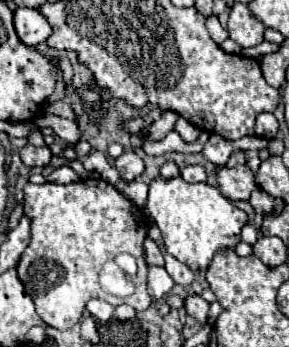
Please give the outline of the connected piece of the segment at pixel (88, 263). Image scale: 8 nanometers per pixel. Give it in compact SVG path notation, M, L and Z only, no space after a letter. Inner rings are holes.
M81 179L69 185L27 183L23 191L23 209L25 215L31 217L31 241L19 259L17 271L35 303L39 317L47 325L61 331L73 327L81 319L85 303L91 297L105 299L115 307L127 303L137 311L143 311L151 305L151 297L147 293L147 263L143 253L149 221L139 207L129 203L113 185L105 183L103 179ZM121 251L131 253L139 267L135 293L127 299L105 293L97 281L103 263Z

